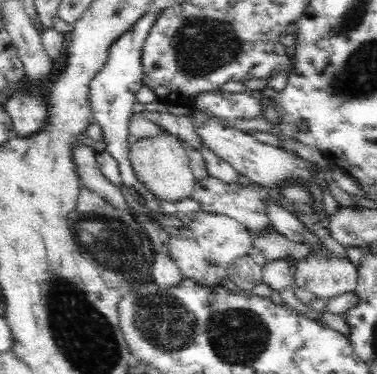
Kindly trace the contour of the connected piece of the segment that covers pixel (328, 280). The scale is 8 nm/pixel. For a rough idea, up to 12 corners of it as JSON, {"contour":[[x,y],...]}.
{"contour":[[334,256],[295,263],[295,287],[317,298],[353,293],[358,267]]}

